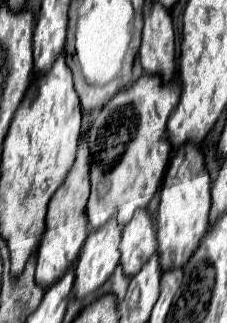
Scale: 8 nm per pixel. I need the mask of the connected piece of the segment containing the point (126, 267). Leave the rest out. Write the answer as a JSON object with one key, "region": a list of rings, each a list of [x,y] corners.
{"region":[[[147,210],[133,214],[129,224],[123,228],[121,240],[121,266],[127,276],[133,276],[157,250],[155,222]]]}

